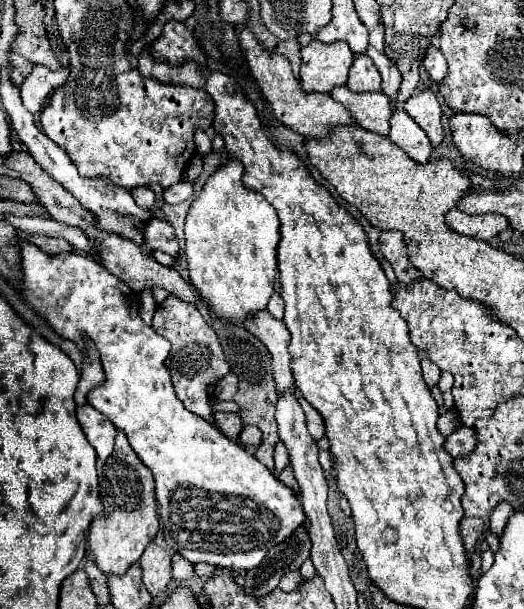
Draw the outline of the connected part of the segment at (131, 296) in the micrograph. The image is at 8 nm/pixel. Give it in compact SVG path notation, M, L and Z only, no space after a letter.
M20 240L18 248L22 266L20 296L24 302L42 316L58 336L74 342L82 354L86 354L88 340L94 342L100 352L106 378L100 386L88 392L86 400L126 434L132 450L152 470L156 480L156 500L160 504L158 514L162 518L162 534L168 546L190 564L206 562L232 572L256 568L272 546L290 538L294 530L306 522L298 496L246 448L228 440L212 424L184 408L172 388L170 372L164 364L170 344L142 322L138 316L138 294L134 290L122 284L114 274L108 274L98 260L88 256L76 252L48 256L26 240Z

